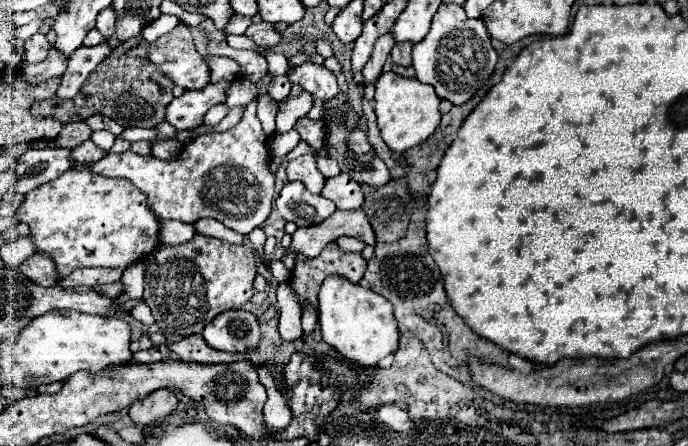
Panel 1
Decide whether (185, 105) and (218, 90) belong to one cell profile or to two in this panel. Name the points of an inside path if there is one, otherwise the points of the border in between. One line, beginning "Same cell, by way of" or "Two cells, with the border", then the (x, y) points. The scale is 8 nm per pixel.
Same cell, by way of (193, 111), (198, 103)

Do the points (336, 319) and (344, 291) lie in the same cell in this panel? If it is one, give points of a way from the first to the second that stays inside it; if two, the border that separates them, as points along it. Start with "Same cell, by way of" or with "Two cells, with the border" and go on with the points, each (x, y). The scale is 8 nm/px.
Same cell, by way of (341, 305)

